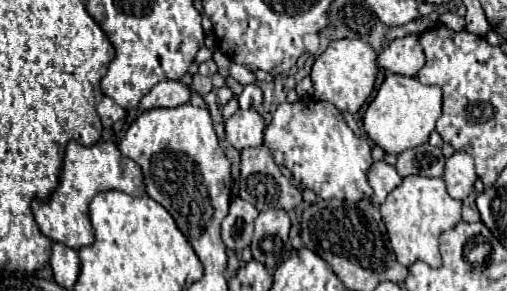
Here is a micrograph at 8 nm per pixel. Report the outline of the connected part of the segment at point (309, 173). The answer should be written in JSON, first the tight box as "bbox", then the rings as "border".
{"bbox":[264,99,374,203],"border":[[[314,99],[280,103],[270,125],[266,127],[264,145],[274,155],[276,165],[286,167],[296,183],[312,189],[320,199],[354,203],[372,197],[372,187],[366,177],[370,165],[374,163],[370,143],[364,135],[356,137],[352,133],[336,105]]]}

